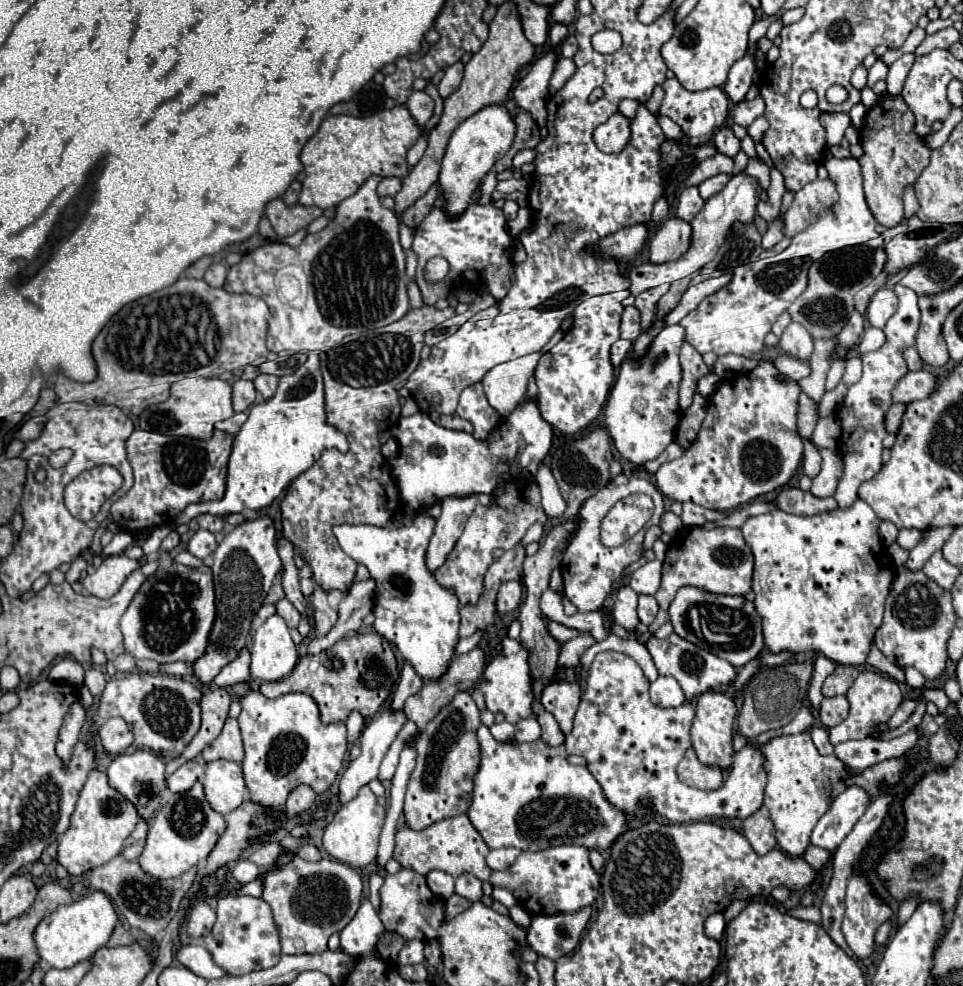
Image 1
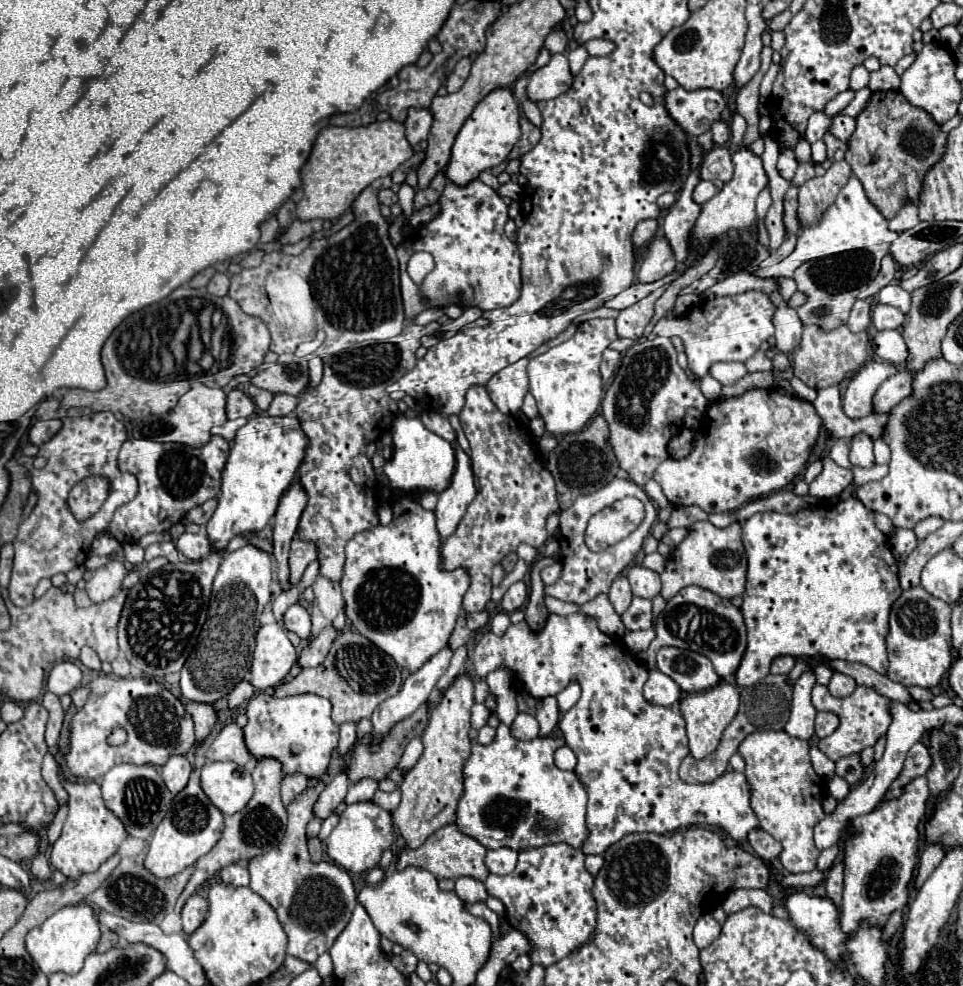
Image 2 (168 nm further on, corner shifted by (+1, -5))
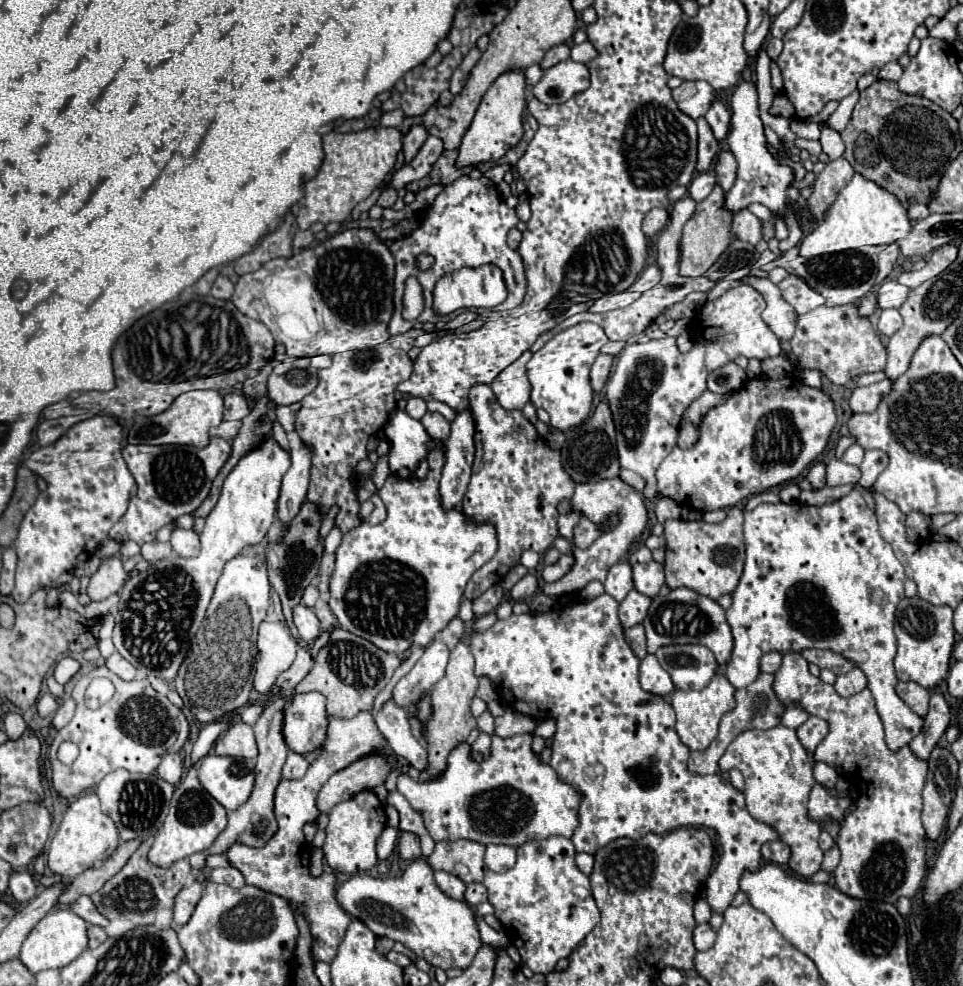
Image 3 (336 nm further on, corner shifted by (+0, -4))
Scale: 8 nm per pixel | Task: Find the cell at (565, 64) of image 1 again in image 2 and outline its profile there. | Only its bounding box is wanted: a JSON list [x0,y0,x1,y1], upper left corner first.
[567,45,589,75]

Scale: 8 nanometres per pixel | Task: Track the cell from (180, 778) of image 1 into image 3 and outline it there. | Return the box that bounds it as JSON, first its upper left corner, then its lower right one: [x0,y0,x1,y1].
[158,754,184,784]

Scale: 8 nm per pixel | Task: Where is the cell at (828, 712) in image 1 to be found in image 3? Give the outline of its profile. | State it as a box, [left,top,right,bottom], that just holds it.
[798,716,830,752]

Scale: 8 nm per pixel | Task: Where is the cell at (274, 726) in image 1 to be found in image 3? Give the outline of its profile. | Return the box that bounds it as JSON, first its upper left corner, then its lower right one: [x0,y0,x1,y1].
[284,692,328,754]

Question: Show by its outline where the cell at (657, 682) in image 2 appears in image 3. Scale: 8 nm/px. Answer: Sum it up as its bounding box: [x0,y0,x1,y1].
[640,654,674,696]

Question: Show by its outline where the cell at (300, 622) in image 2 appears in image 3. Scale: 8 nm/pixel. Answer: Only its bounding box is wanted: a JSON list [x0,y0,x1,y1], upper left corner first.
[294,602,320,644]

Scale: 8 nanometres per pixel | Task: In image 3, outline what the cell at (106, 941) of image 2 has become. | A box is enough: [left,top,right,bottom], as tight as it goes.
[88,926,108,948]

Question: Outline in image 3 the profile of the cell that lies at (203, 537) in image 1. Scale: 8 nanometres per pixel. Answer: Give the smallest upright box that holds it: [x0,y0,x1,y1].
[170,528,200,556]

